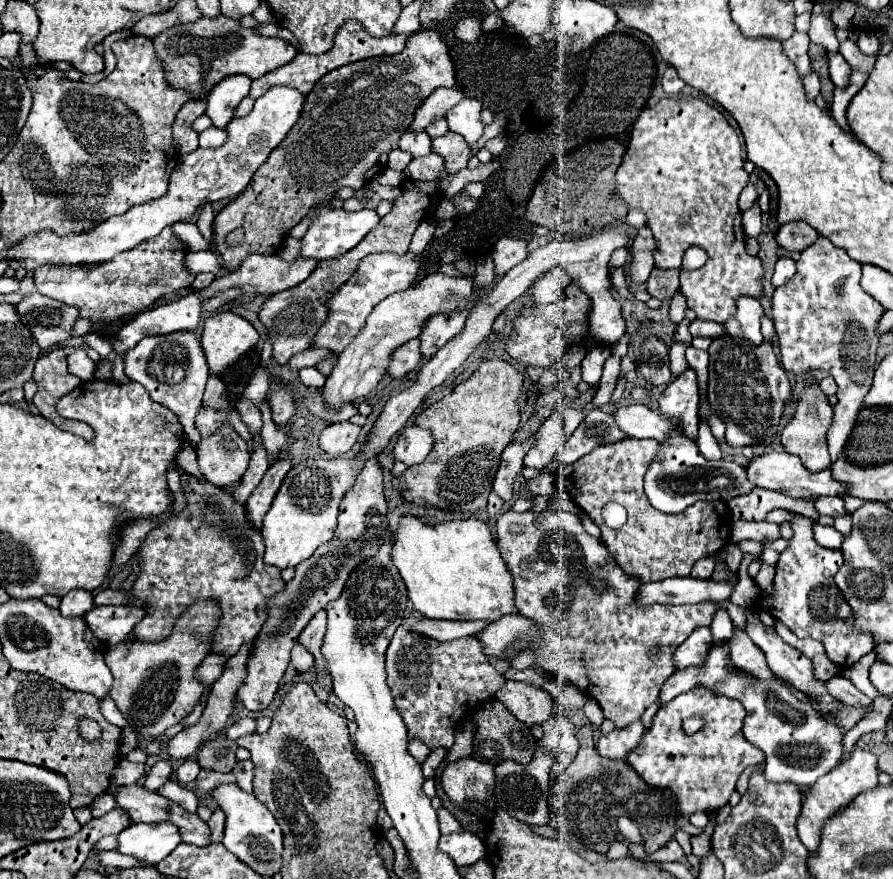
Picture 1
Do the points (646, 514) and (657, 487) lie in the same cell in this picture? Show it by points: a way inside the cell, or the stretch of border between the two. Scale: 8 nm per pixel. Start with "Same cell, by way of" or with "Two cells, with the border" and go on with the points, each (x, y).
Two cells, with the border (660, 443), (658, 452), (650, 466), (646, 469), (644, 477), (644, 491), (651, 506), (665, 514), (680, 514), (689, 506), (700, 501), (726, 501)

